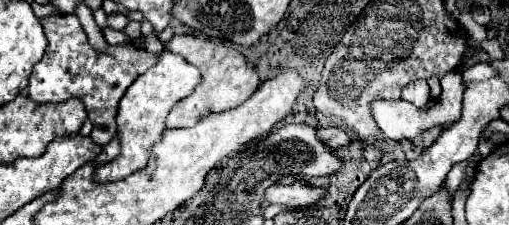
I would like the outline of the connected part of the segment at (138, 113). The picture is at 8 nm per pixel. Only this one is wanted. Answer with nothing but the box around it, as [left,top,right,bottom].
[93,51,201,183]

